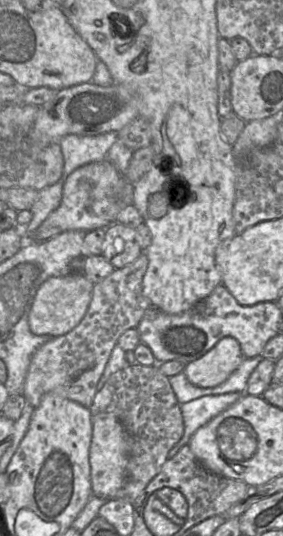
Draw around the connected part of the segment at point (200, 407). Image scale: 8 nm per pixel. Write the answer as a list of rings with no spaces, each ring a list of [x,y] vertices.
[[[237,392],[207,395],[181,404],[184,433],[179,442],[170,449],[167,458],[174,457],[184,445],[189,443],[197,429],[238,401],[242,395]]]

